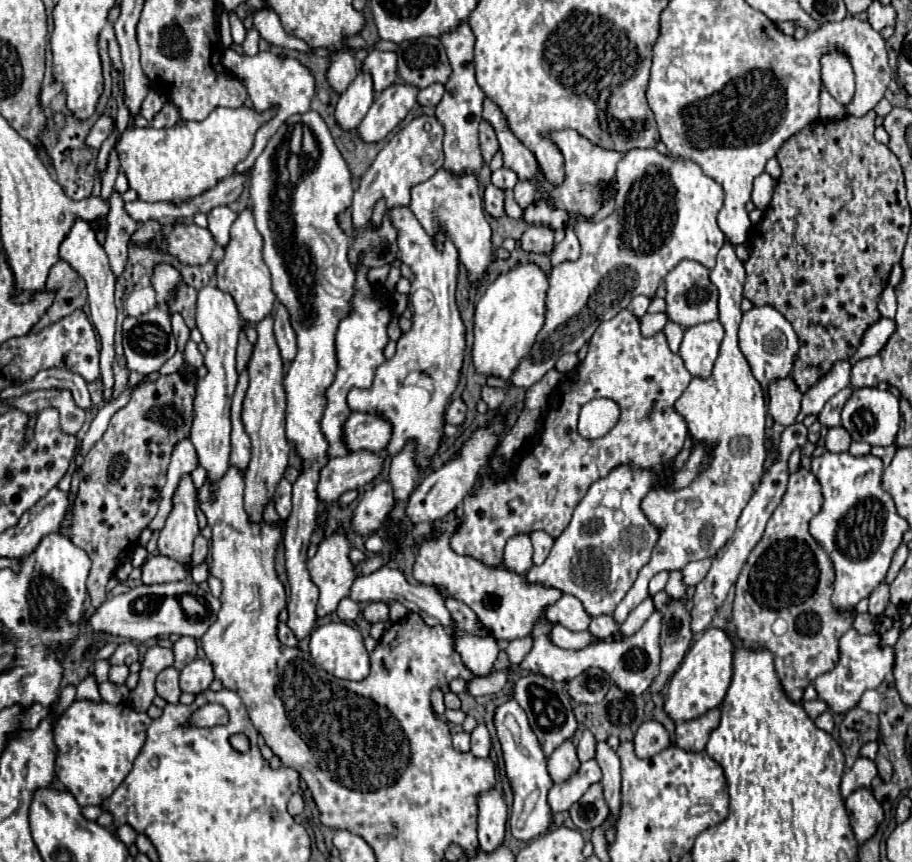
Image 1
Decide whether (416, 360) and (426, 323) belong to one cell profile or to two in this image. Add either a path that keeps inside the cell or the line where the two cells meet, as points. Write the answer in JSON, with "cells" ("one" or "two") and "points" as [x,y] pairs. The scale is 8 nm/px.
{"cells":"one","points":[[419,347]]}

